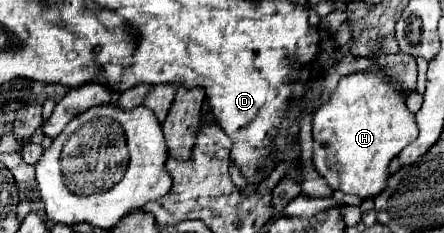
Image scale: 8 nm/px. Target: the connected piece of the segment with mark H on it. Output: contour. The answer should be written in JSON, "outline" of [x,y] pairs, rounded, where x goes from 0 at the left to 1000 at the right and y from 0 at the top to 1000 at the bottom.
{"outline":[[[802,309],[784,318],[766,343],[757,395],[743,412],[734,446],[725,446],[703,506],[703,575],[707,575],[707,721],[716,747],[752,807],[775,833],[797,833],[811,858],[847,850],[856,815],[874,790],[878,738],[874,712],[883,678],[910,644],[928,601],[941,592],[941,541],[932,489],[914,464],[910,429],[892,386],[865,343],[856,343],[856,309]]]}

